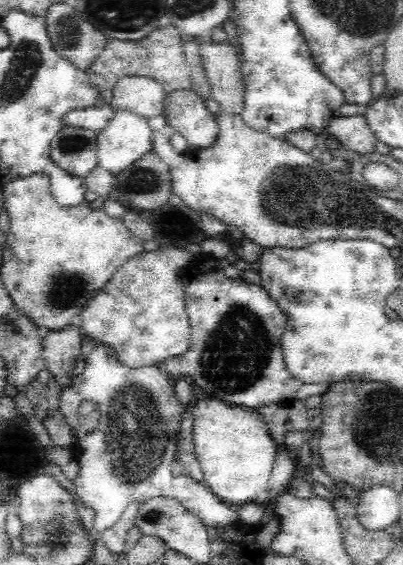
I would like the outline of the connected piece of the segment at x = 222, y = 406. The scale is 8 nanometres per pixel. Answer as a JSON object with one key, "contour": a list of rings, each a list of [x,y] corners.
{"contour":[[[202,400],[190,406],[194,412],[194,454],[204,472],[210,492],[232,508],[254,504],[268,490],[280,444],[270,436],[266,420],[256,410],[226,404],[220,400]]]}

